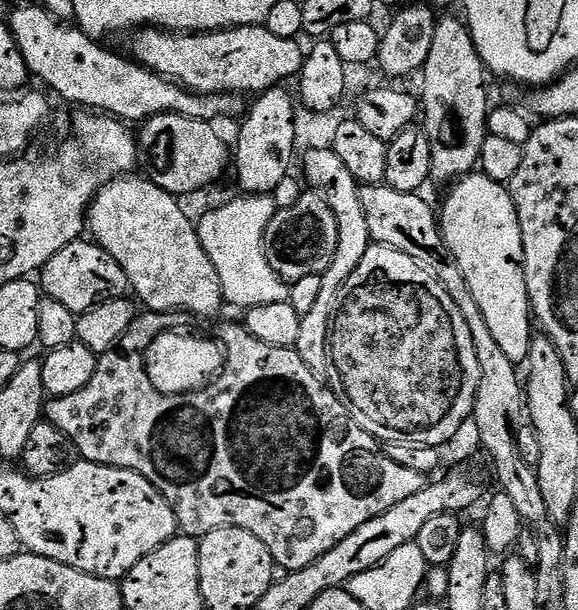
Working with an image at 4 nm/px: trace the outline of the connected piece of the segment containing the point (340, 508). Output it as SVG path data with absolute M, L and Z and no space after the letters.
M142 310L135 317L135 321L131 321L131 329L123 333L119 342L111 350L100 352L91 381L87 381L87 385L83 385L83 389L78 389L76 393L67 393L65 397L58 399L50 398L45 404L44 414L47 416L47 422L55 425L57 429L63 429L63 433L71 437L71 441L77 447L78 456L84 462L122 467L147 477L147 481L151 481L151 485L155 485L155 489L159 489L159 493L171 505L177 518L178 528L184 534L200 537L220 527L247 529L247 533L255 533L255 537L259 537L259 541L267 545L278 568L284 569L288 563L302 563L306 567L311 565L311 561L319 561L323 553L335 549L335 545L339 545L343 537L351 537L351 533L355 533L359 525L367 525L371 517L379 517L387 513L387 509L395 509L399 501L407 501L407 497L419 493L419 489L425 487L427 476L391 461L391 457L387 457L385 448L379 440L364 431L353 420L344 398L336 390L333 392L331 388L321 384L322 376L318 372L307 369L303 357L299 357L296 349L267 345L267 341L259 341L259 337L255 337L240 322L233 323L229 327L229 347L227 345L229 387L206 385L200 390L187 391L181 395L164 395L155 389L148 379L148 374L145 372L145 351L157 337L174 326L173 319L172 314L164 311Z

